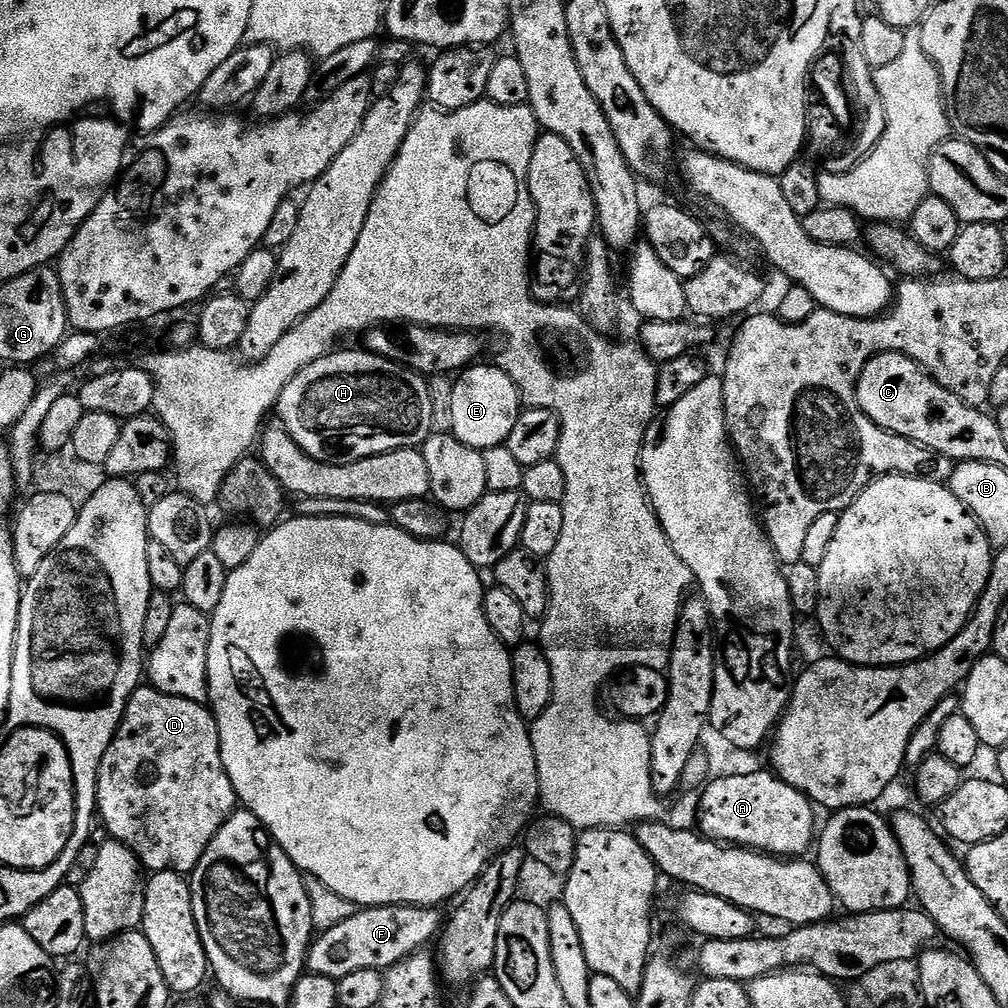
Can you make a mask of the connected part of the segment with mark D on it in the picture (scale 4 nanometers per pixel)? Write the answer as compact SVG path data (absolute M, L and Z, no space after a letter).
M151 686L137 688L135 694L128 700L120 729L116 732L116 737L110 742L110 746L100 763L100 773L96 779L96 807L99 819L102 824L104 820L105 826L108 827L107 835L111 839L117 840L118 843L125 844L149 873L178 872L190 874L194 871L202 858L202 854L206 854L206 846L210 846L214 834L218 834L220 827L232 817L233 812L237 811L238 808L236 791L230 782L230 774L226 774L226 766L222 762L220 731L215 716L204 704L199 704L193 700L171 696Z

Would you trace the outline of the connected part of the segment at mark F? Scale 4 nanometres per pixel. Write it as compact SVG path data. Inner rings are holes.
M384 904L381 908L361 907L346 922L338 922L330 930L319 933L313 939L306 968L308 972L322 974L337 981L354 974L354 970L387 970L399 960L413 953L427 949L428 943L435 941L442 932L441 909L436 906L414 904Z

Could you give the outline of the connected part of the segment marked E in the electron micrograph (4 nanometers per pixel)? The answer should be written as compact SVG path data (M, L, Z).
M477 362L461 371L455 377L456 385L452 388L452 425L450 431L452 435L466 446L471 448L493 448L499 444L507 445L510 438L510 430L514 430L514 422L518 422L522 411L522 401L520 399L520 391L515 382L510 378L510 374L506 374L504 369L495 363L484 364L485 362Z

